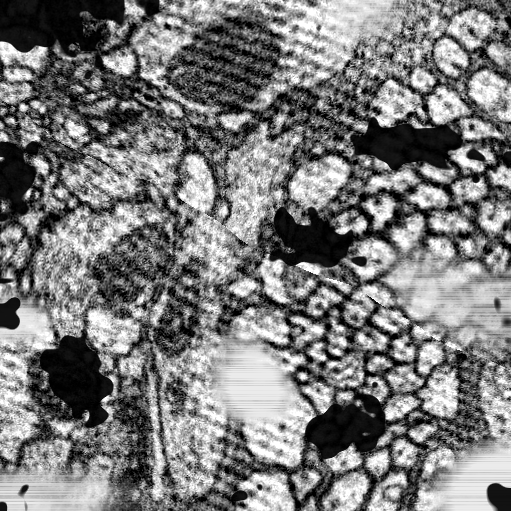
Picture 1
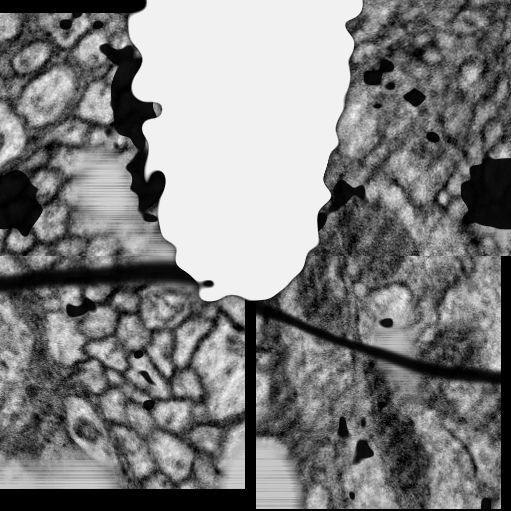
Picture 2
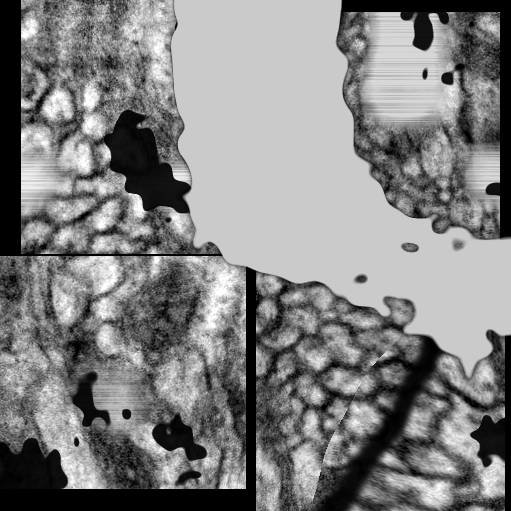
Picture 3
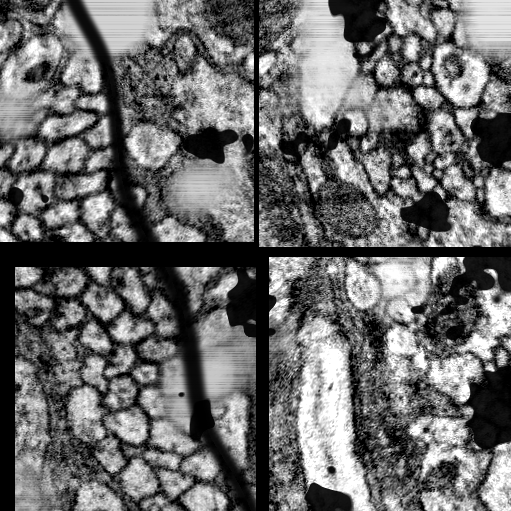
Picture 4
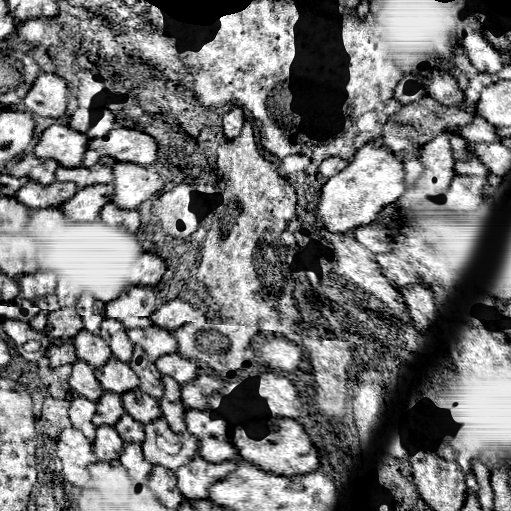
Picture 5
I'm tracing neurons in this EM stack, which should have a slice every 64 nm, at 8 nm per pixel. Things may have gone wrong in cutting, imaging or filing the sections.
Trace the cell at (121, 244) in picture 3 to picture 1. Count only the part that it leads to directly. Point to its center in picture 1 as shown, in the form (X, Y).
(429, 196)

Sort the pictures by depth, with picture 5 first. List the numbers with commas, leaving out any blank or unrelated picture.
5, 4, 3, 2, 1

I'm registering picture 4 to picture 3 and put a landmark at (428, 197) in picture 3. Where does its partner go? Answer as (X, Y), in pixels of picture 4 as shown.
(426, 174)

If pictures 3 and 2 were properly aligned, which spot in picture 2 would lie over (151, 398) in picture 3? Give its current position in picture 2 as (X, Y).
(437, 392)

